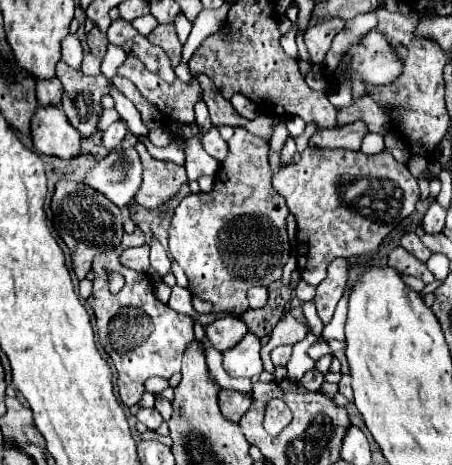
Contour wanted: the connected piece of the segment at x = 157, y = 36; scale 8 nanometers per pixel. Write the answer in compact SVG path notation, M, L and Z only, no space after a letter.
M157 26L149 34L149 38L151 38L151 42L155 42L157 46L161 46L167 52L167 56L171 58L173 66L177 66L181 62L181 48L183 46L181 46L181 42L179 42L173 26Z

